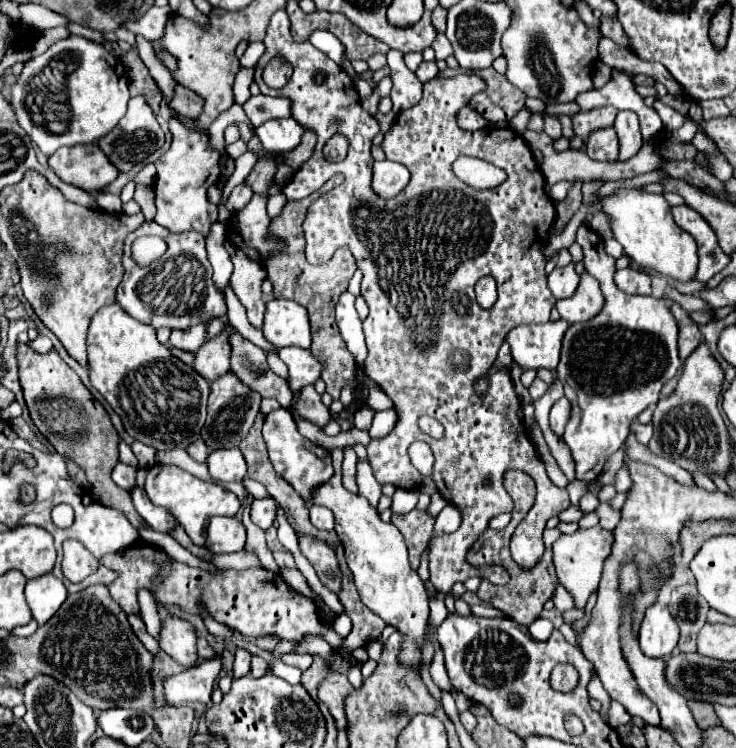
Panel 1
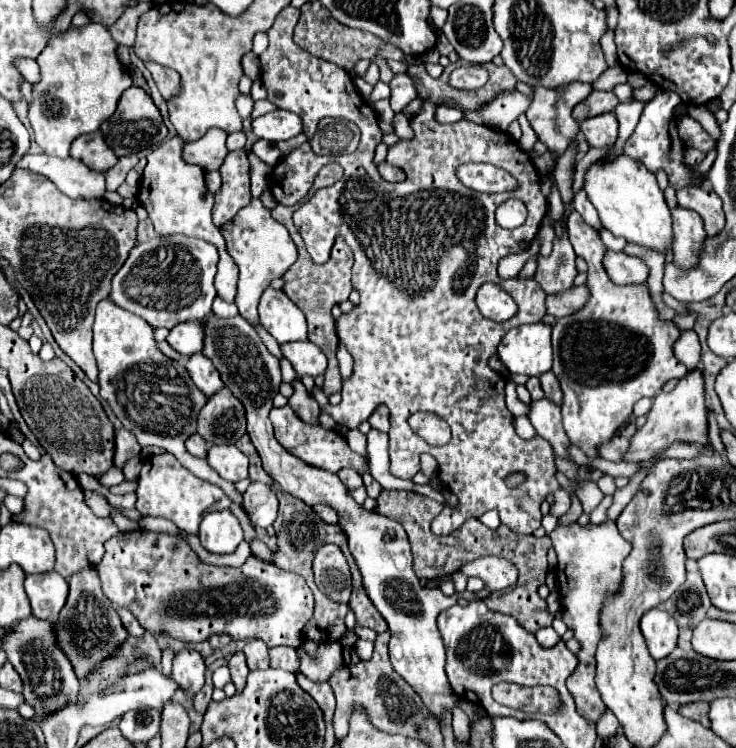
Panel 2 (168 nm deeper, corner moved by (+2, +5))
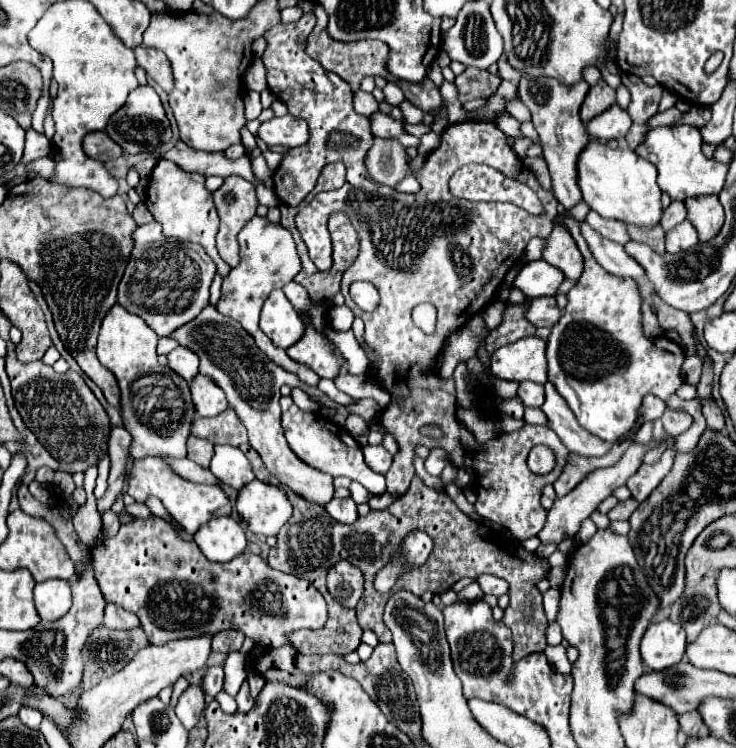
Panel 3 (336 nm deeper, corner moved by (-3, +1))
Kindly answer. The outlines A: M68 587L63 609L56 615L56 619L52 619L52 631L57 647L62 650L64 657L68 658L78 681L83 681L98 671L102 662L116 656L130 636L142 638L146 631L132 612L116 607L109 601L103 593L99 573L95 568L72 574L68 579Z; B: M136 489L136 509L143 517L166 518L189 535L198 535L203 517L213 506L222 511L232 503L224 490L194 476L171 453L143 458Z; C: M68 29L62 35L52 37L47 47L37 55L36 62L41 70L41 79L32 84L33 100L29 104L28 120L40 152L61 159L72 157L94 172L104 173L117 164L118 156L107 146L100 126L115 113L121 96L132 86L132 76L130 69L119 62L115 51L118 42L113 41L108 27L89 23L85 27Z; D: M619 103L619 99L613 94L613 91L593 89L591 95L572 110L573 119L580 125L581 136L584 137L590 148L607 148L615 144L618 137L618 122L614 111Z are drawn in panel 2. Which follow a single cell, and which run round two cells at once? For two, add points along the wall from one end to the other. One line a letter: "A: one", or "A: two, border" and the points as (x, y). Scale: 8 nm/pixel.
A: two, border (118, 607), (117, 613), (120, 621), (130, 635)
B: one
C: two, border (99, 131), (91, 131), (77, 136), (70, 143), (70, 156)
D: two, border (613, 112), (594, 115), (584, 119), (579, 124)

